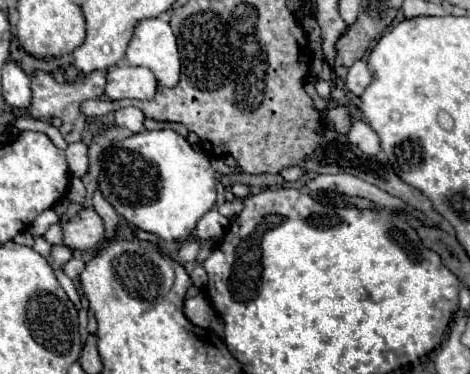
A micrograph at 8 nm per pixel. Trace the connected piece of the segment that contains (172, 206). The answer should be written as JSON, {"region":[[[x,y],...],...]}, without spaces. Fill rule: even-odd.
{"region":[[[145,130],[123,140],[115,140],[103,152],[99,190],[105,200],[133,226],[157,234],[163,240],[183,242],[193,232],[197,220],[215,206],[217,176],[209,158],[193,150],[175,130]]]}

